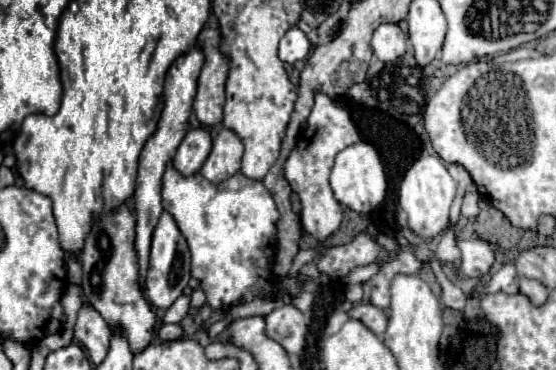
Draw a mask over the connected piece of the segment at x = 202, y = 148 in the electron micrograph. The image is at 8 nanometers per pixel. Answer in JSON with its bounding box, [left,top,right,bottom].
[173,128,211,176]

